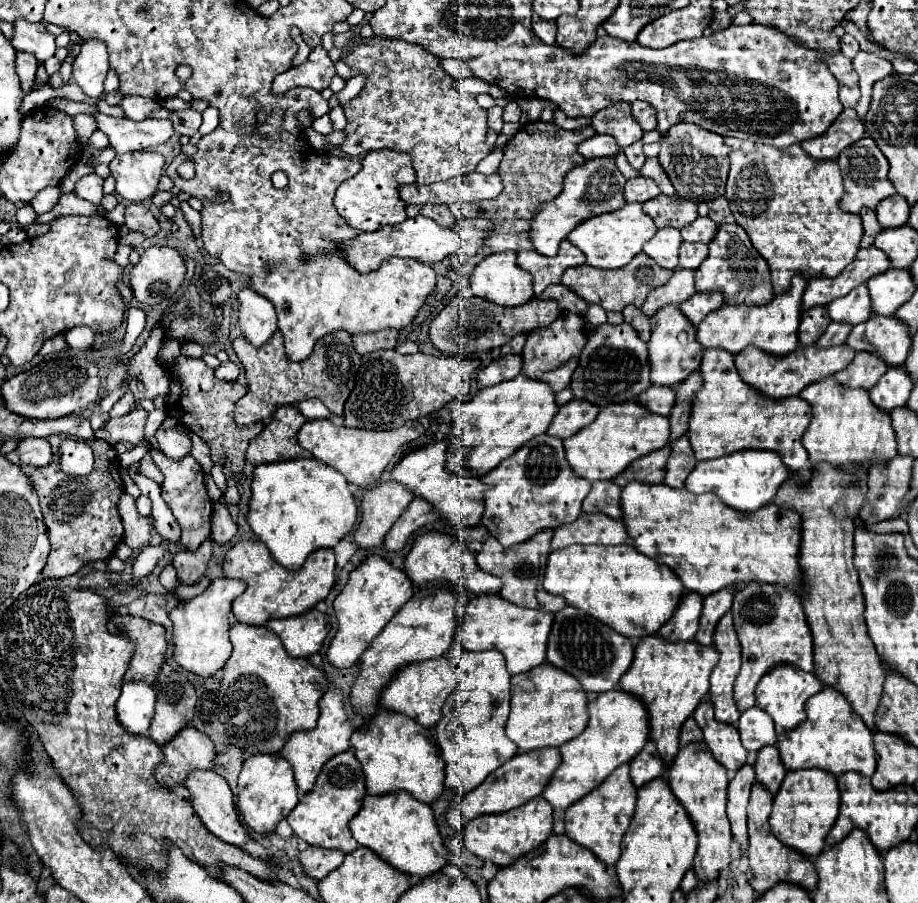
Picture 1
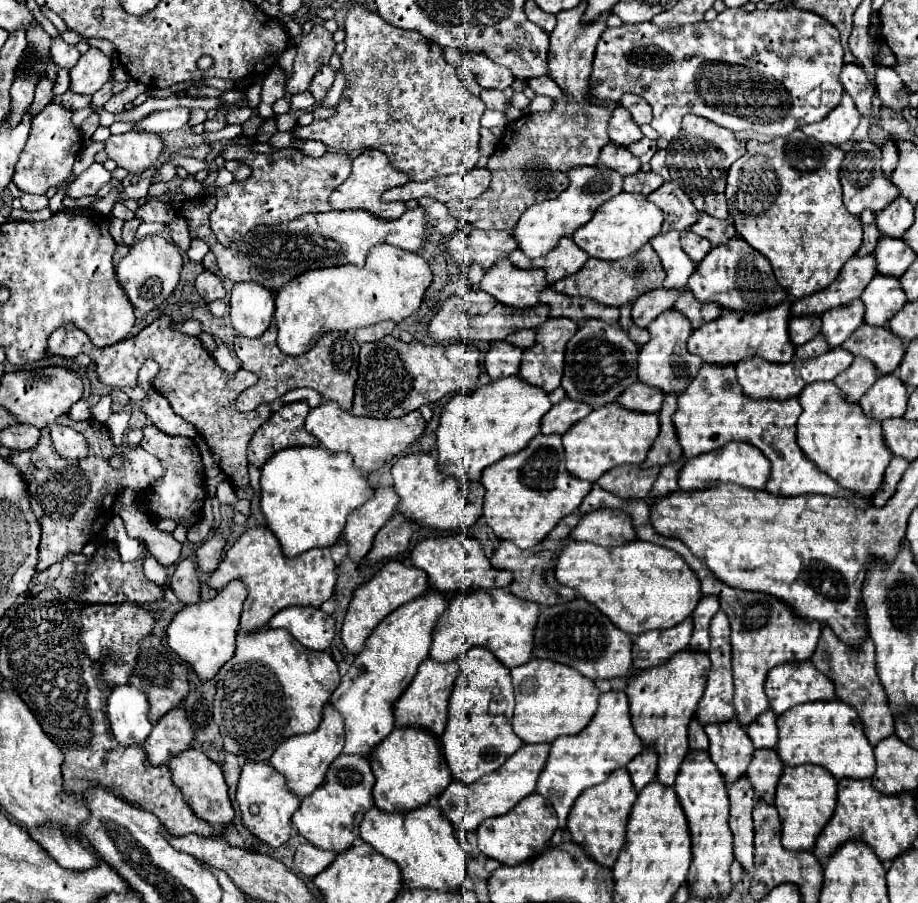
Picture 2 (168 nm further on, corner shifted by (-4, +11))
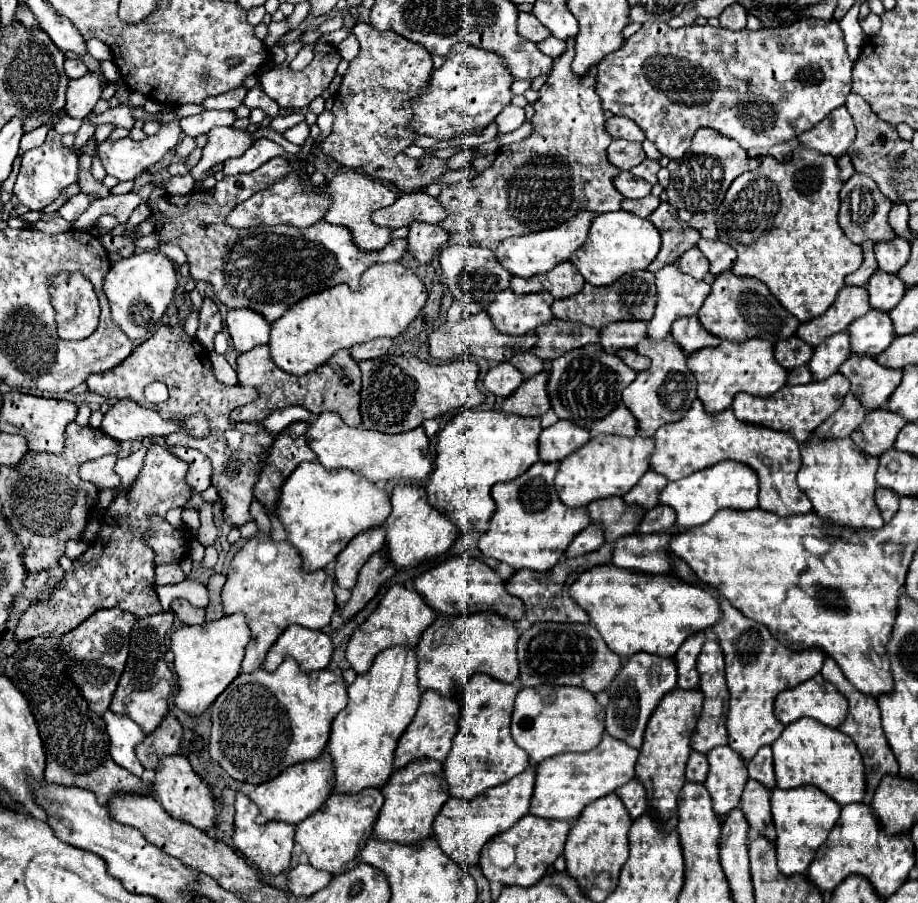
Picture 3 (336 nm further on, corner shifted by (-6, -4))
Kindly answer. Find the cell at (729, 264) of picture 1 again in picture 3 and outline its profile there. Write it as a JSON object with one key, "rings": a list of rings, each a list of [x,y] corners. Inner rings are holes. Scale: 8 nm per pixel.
{"rings":[[[731,271],[719,275],[711,287],[711,295],[705,299],[699,311],[701,325],[719,339],[743,343],[747,339],[765,339],[771,343],[789,339],[801,325],[757,279],[739,279]]]}

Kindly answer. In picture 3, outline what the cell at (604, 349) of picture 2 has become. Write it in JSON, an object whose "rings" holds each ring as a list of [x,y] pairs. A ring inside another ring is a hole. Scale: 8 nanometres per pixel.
{"rings":[[[587,345],[577,351],[567,351],[567,355],[549,363],[547,395],[551,409],[559,419],[567,419],[579,427],[589,427],[621,403],[621,391],[633,379],[635,371],[629,369],[617,355],[605,353],[599,345]]]}

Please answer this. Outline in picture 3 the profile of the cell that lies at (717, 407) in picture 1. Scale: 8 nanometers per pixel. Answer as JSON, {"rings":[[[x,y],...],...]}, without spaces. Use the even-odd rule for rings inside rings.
{"rings":[[[695,401],[681,421],[659,427],[653,441],[655,449],[649,457],[649,465],[655,473],[667,477],[669,481],[683,479],[695,471],[731,459],[749,465],[759,475],[759,509],[775,513],[779,517],[811,513],[809,499],[803,497],[803,491],[799,491],[795,483],[797,471],[801,467],[799,445],[795,443],[795,439],[791,439],[791,435],[787,437],[787,433],[743,423],[733,415],[731,409],[719,415],[707,415],[703,411],[703,405]]]}

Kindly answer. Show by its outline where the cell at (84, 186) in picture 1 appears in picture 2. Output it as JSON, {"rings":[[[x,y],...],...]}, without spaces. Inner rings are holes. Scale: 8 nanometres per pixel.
{"rings":[[[102,163],[91,164],[69,188],[67,196],[71,198],[81,198],[81,196],[95,196],[97,190],[111,180],[111,172],[105,170]]]}

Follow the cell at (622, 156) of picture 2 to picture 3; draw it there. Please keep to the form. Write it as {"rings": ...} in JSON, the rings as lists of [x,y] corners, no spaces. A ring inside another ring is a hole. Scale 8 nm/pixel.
{"rings":[[[621,171],[615,179],[615,187],[627,197],[627,199],[641,199],[651,193],[651,183],[631,175],[629,171]]]}

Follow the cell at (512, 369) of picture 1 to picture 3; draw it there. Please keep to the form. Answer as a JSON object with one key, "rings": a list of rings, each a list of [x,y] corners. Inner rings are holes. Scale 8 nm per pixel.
{"rings":[[[507,361],[491,367],[483,379],[485,389],[497,397],[509,397],[521,383],[523,375],[519,375],[519,371],[515,371],[515,367],[511,367]]]}

